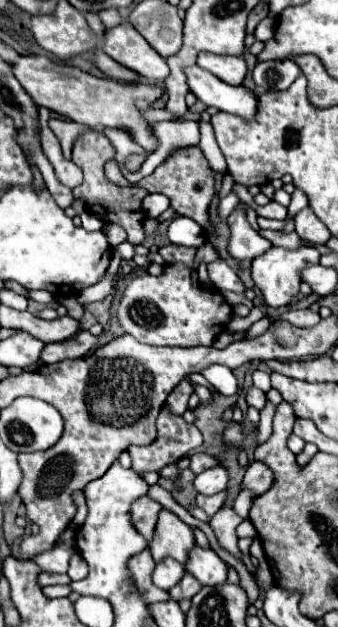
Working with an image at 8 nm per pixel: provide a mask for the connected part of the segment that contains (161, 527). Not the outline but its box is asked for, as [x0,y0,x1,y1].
[149,509,193,563]

